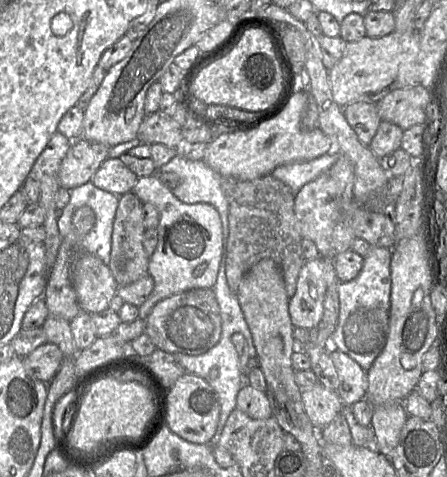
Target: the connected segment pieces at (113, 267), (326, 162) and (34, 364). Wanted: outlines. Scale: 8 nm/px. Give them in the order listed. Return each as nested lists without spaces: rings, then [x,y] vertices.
[[[132,192],[119,197],[111,239],[111,252],[108,267],[119,286],[138,281],[148,274],[150,258],[145,252],[143,238],[145,234],[143,203]]]
[[[326,153],[310,161],[285,164],[275,168],[271,175],[297,193],[305,184],[327,172],[335,163],[336,153]]]
[[[45,343],[23,357],[23,364],[33,379],[49,383],[65,359],[60,348],[53,343]]]

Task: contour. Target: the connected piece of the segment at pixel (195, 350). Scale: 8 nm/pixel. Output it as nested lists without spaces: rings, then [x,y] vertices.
[[[212,288],[192,289],[167,297],[154,305],[145,318],[145,334],[157,349],[168,353],[200,355],[220,340],[222,319]]]

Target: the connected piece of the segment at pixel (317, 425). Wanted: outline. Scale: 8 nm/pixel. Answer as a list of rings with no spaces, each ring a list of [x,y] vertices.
[[[320,383],[310,389],[302,389],[301,398],[305,412],[316,430],[323,429],[343,411],[343,403],[337,392]]]

